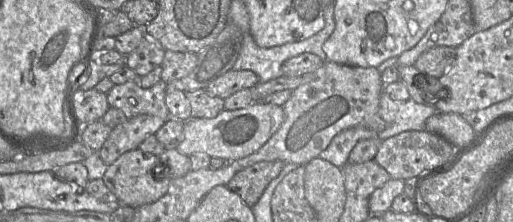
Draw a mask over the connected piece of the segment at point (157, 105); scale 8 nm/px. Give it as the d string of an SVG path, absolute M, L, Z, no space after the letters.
M160 80L150 88L140 87L136 81L115 84L107 93L110 107L123 111L126 118L138 115L152 115L167 121L171 119L165 104L167 83Z

